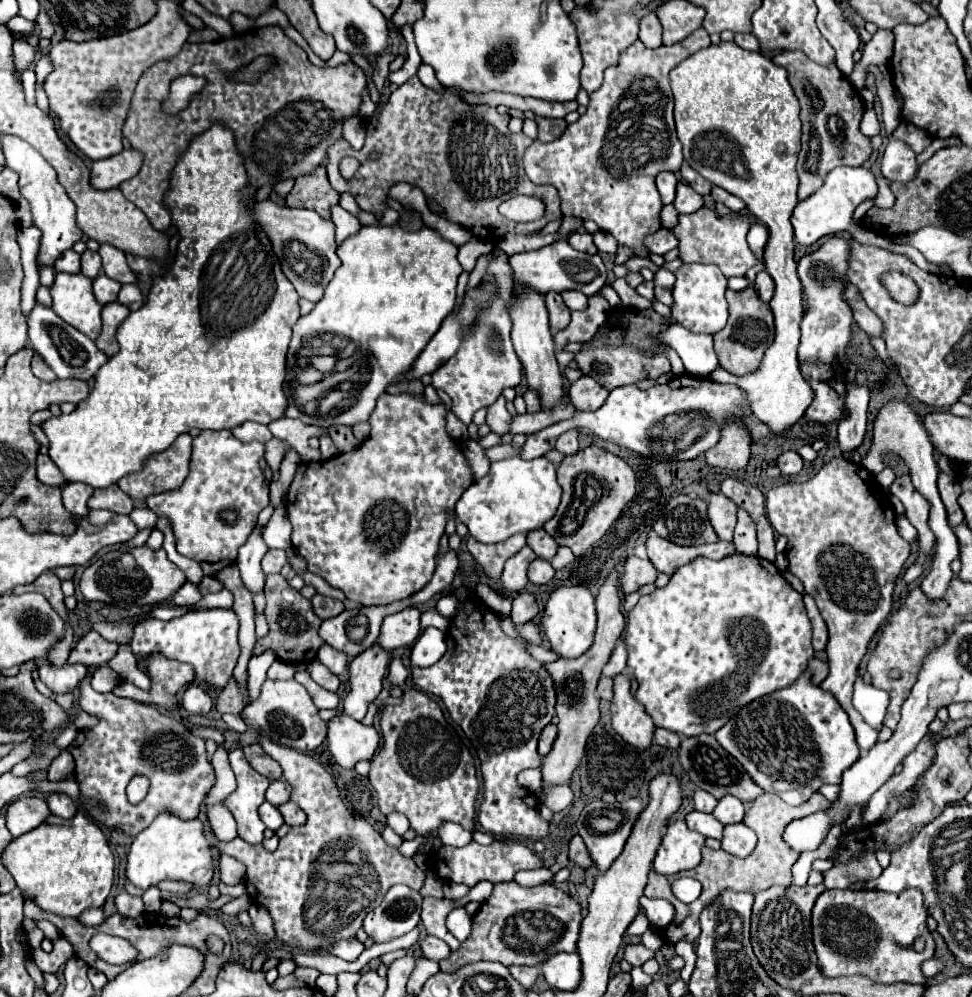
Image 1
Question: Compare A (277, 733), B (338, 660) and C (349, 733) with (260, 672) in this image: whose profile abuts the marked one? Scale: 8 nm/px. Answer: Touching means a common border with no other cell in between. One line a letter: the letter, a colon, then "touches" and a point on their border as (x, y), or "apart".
A: touches (260, 692)
B: apart
C: apart

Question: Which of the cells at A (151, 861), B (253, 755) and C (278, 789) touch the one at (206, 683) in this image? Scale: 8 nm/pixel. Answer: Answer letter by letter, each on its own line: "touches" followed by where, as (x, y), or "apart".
A: apart
B: apart
C: apart

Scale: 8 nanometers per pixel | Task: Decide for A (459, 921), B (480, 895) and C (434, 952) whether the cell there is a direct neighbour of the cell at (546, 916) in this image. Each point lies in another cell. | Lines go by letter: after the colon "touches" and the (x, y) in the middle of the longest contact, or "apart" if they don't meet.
A: touches (470, 930)
B: touches (490, 895)
C: touches (446, 958)

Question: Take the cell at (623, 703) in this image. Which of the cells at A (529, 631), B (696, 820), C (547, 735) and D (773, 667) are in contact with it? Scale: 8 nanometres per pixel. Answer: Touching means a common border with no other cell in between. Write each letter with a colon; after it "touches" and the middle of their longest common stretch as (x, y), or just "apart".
A: apart
B: apart
C: apart
D: touches (645, 709)

